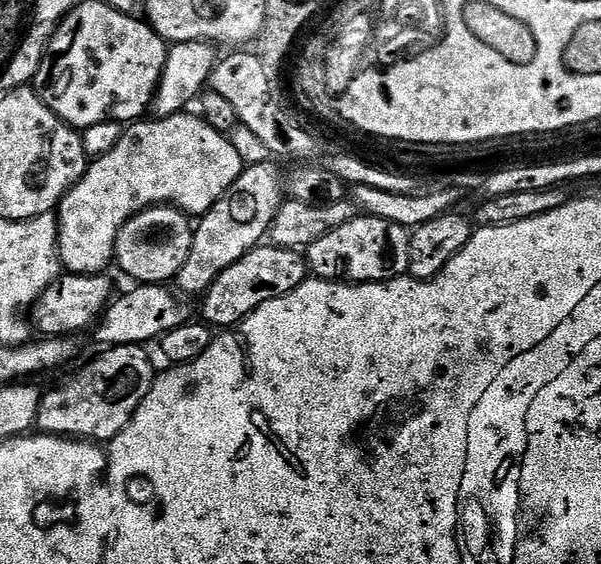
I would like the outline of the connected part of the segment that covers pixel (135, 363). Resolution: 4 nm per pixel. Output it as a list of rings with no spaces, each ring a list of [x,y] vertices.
[[[142,345],[112,346],[104,349],[84,370],[79,370],[64,386],[51,390],[39,399],[39,411],[35,417],[35,426],[44,434],[57,434],[61,438],[78,438],[90,440],[96,444],[110,443],[121,431],[127,427],[129,420],[137,412],[141,400],[151,390],[157,377],[157,369],[151,363]]]

